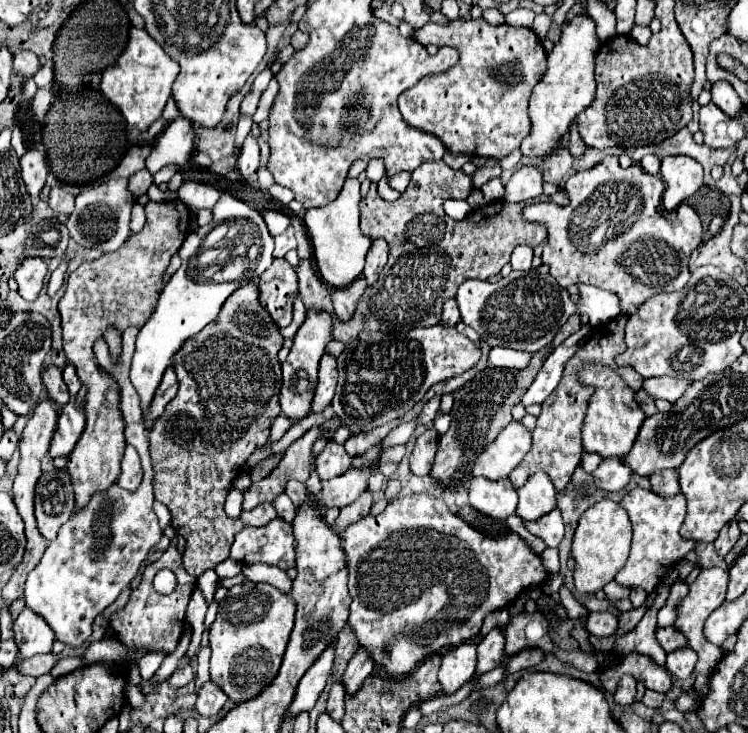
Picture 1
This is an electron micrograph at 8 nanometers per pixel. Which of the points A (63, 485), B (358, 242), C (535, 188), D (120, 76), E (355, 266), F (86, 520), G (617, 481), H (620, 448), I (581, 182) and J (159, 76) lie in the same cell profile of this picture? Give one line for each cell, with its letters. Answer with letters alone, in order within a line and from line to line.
A
B E
C
D J
F
G
H
I

